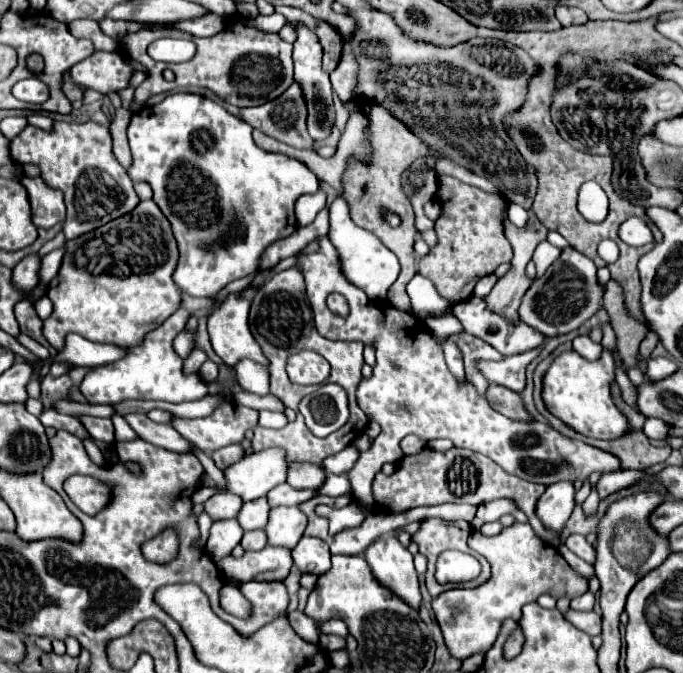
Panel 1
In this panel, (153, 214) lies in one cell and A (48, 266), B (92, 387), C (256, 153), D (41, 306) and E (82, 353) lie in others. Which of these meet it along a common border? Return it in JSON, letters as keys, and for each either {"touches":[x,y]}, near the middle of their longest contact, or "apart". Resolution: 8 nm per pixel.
{"A":{"touches":[59,267]},"B":{"touches":[153,328]},"C":{"touches":[175,240]},"D":{"touches":[51,307]},"E":{"touches":[89,339]}}

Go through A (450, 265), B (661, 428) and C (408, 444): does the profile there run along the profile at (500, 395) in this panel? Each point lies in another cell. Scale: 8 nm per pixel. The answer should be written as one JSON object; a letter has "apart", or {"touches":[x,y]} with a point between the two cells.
{"A":"apart","B":"apart","C":"apart"}

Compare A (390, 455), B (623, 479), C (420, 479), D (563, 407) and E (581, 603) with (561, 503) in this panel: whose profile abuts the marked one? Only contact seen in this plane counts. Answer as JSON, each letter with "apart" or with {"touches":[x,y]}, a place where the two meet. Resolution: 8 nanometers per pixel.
{"A":{"touches":[559,481]},"B":"apart","C":{"touches":[539,517]},"D":"apart","E":"apart"}

